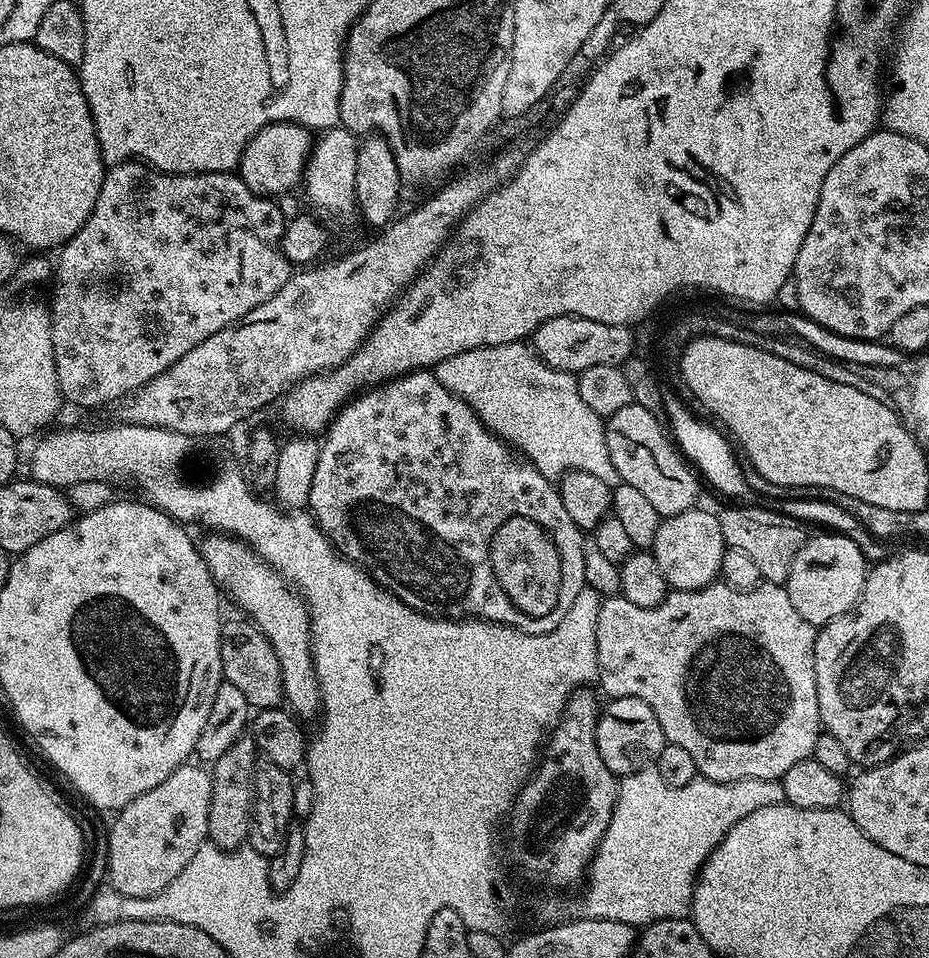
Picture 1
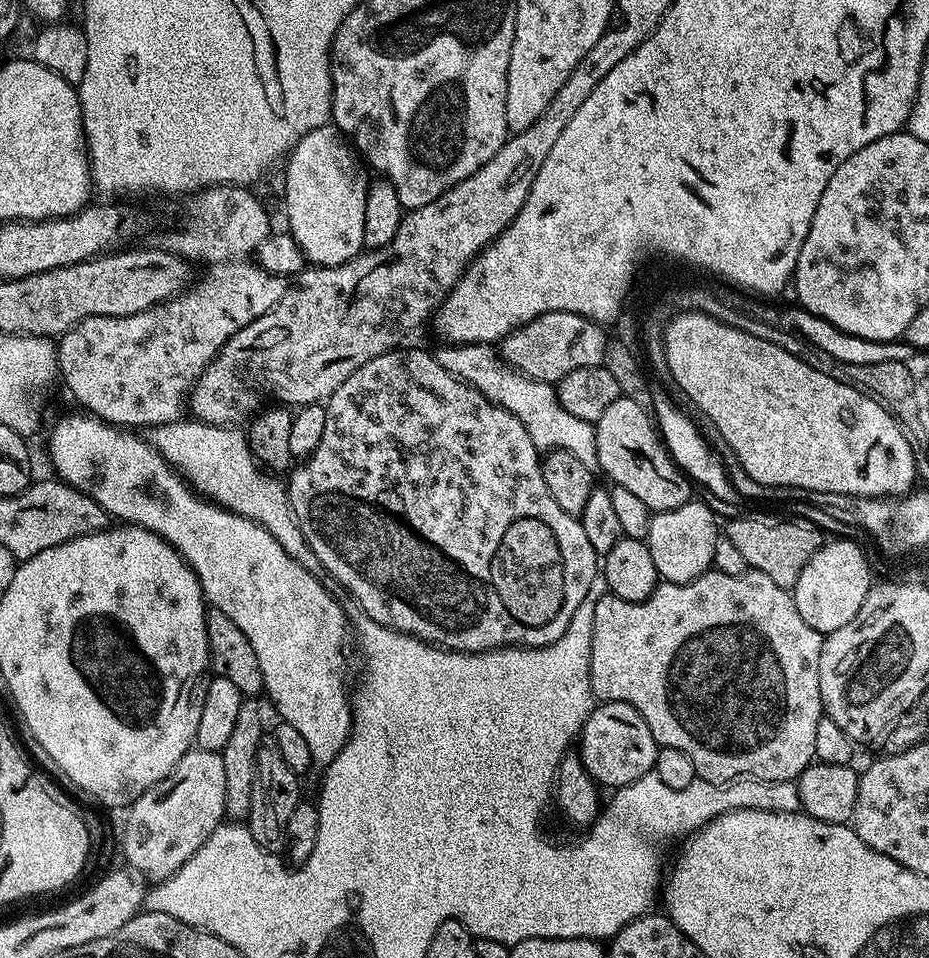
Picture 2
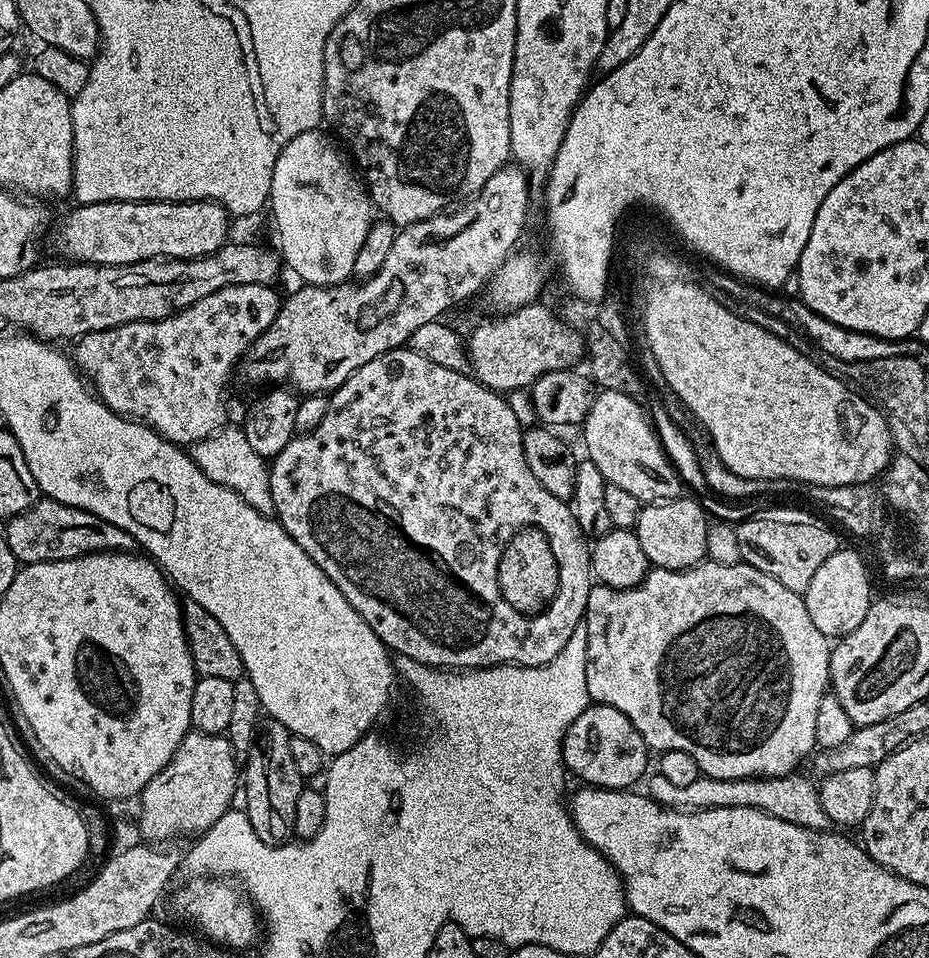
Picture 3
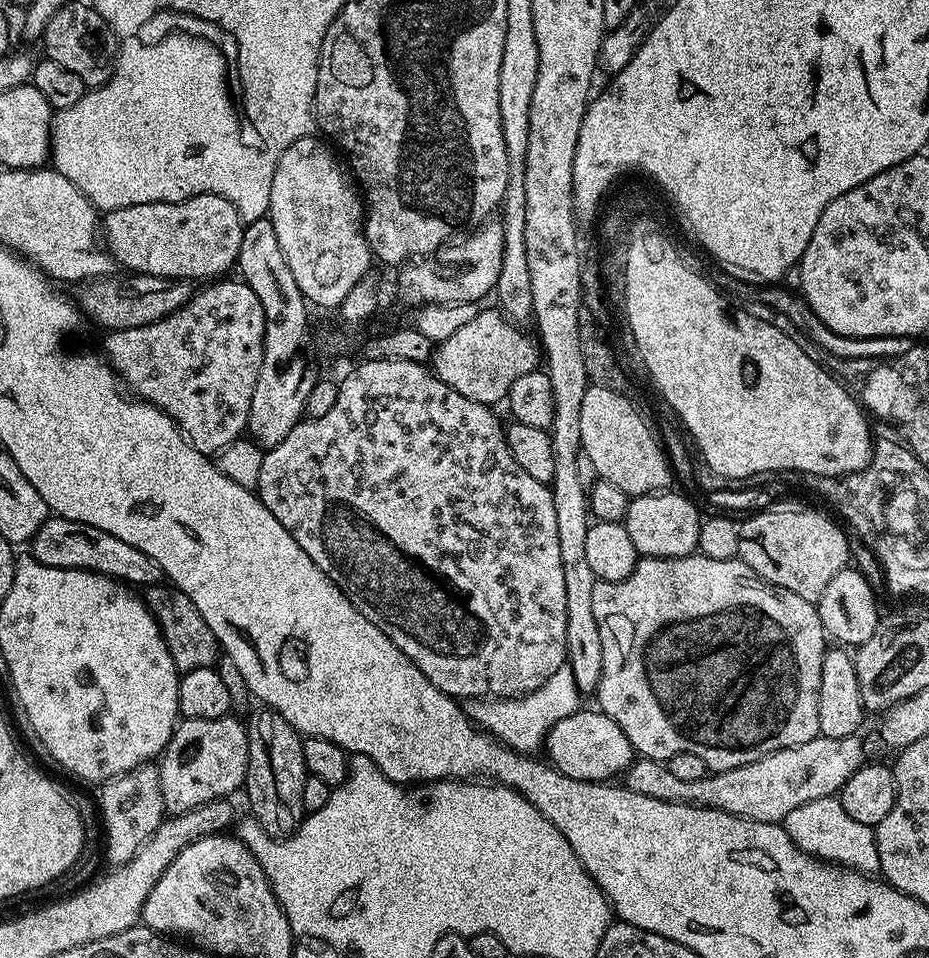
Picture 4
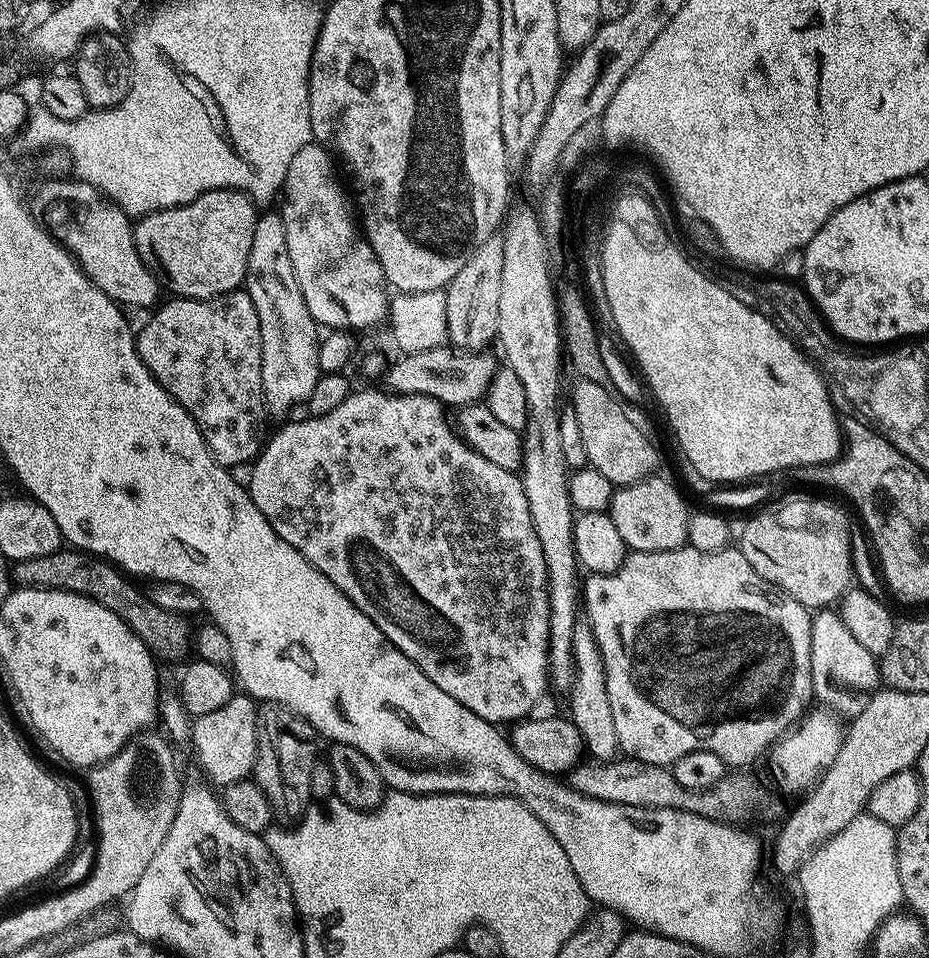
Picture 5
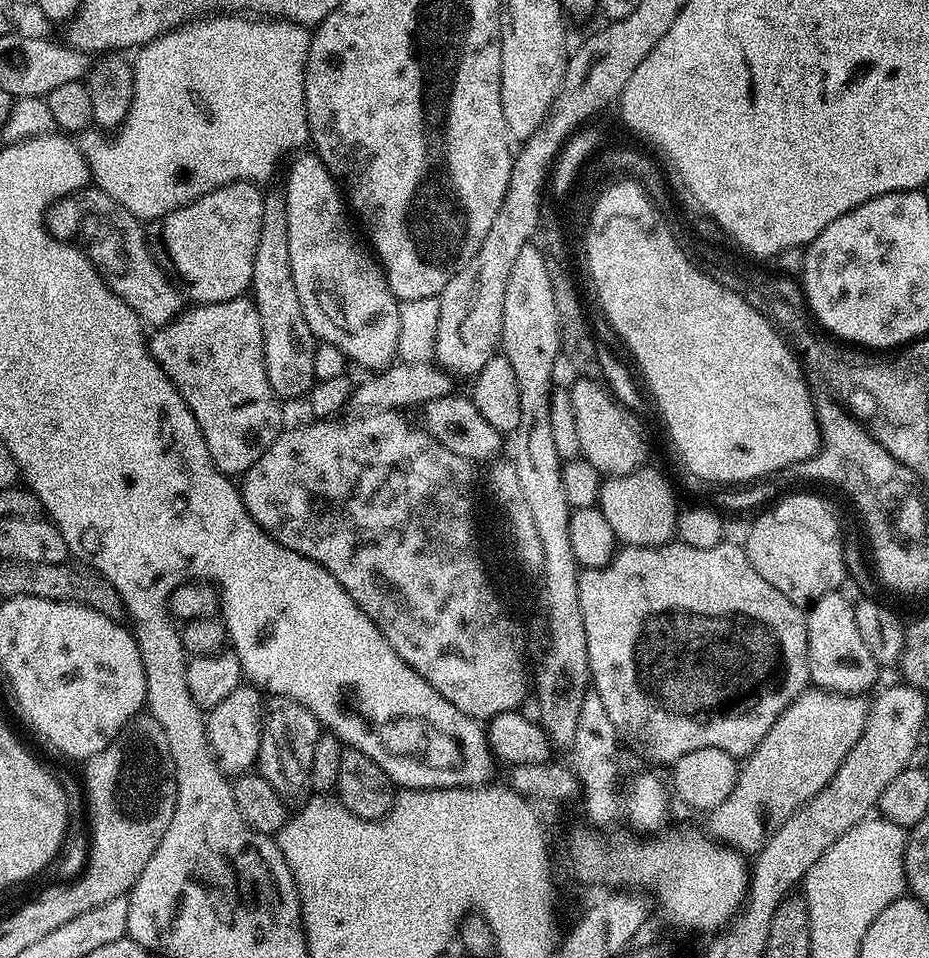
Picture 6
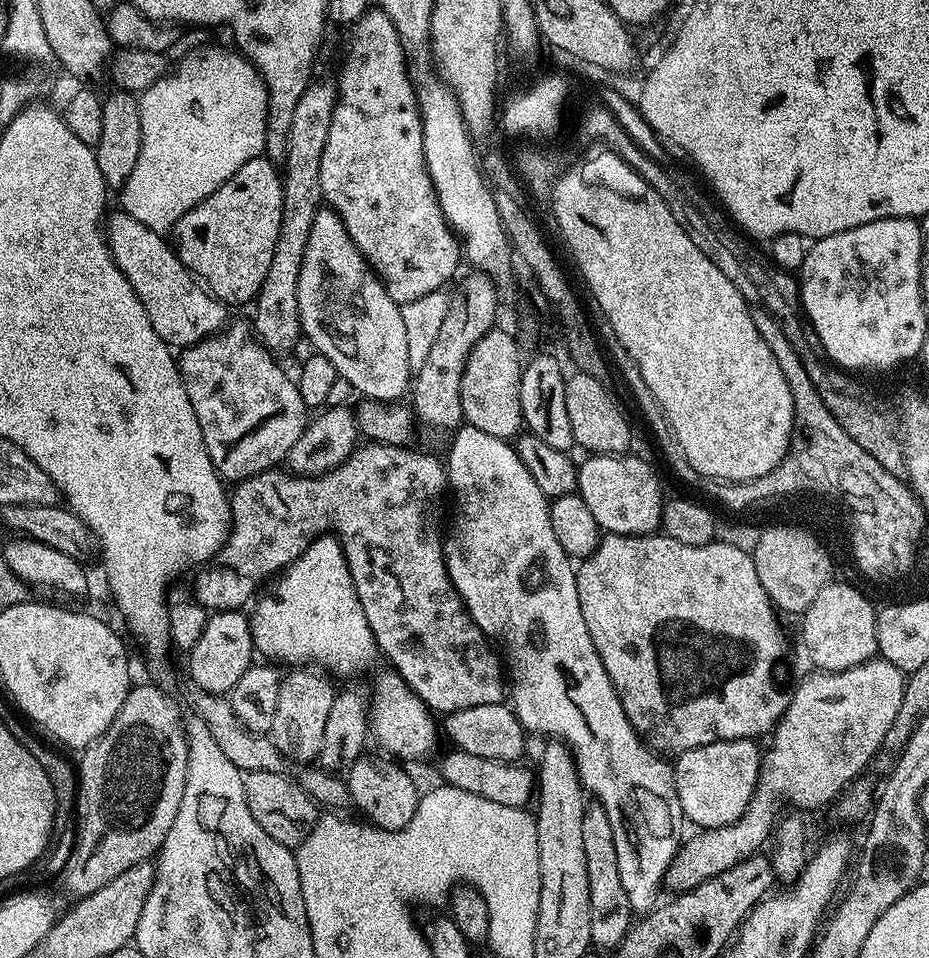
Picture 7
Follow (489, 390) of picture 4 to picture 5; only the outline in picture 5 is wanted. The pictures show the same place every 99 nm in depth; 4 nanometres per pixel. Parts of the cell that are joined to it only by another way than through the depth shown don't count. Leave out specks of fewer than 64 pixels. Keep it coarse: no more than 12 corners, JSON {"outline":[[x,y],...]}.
{"outline":[[443,347],[407,353],[389,387],[456,408],[479,403],[498,363],[458,370]]}

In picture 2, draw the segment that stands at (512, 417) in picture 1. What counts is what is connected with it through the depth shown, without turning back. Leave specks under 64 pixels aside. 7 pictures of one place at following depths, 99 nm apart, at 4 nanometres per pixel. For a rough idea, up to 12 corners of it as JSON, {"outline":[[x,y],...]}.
{"outline":[[444,344],[438,366],[526,426],[536,448],[597,467],[595,427],[491,344]]}

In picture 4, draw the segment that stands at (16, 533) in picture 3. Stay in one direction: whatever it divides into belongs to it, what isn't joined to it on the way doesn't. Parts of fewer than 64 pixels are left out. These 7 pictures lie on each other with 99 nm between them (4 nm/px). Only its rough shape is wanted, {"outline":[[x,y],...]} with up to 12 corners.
{"outline":[[53,515],[30,541],[51,568],[83,568],[144,590],[158,562],[109,532]]}

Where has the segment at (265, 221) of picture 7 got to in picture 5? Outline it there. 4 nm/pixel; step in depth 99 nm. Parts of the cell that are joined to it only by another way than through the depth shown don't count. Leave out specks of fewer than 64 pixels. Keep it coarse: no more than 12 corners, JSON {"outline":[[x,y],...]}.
{"outline":[[217,188],[139,217],[132,239],[167,291],[245,283],[257,207]]}

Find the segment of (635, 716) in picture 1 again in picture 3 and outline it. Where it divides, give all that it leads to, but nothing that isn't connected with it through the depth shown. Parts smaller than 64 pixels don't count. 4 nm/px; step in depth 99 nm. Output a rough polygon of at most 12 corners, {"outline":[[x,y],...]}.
{"outline":[[589,703],[566,730],[565,769],[628,790],[650,749],[614,706]]}

